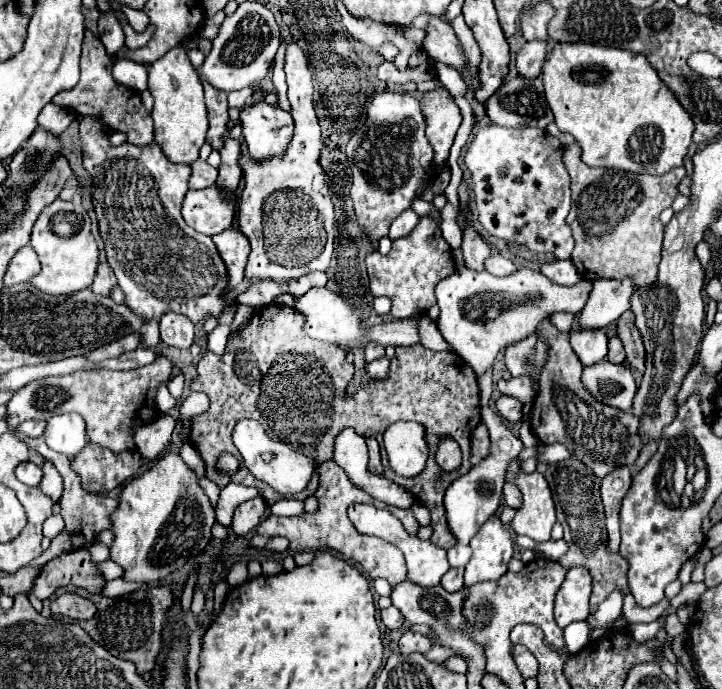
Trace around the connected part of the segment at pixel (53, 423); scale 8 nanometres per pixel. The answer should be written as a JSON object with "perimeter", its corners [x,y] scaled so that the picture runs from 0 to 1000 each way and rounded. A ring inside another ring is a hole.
{"perimeter":[[[78,601],[66,607],[64,612],[66,618],[61,627],[61,639],[72,653],[89,662],[105,662],[111,650],[119,647],[122,636],[119,636],[119,618],[114,604]]]}

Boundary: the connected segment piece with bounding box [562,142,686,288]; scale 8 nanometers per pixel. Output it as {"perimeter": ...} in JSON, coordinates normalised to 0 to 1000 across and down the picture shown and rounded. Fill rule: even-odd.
{"perimeter":[[[795,206],[787,215],[781,215],[781,241],[792,261],[792,302],[787,308],[787,328],[792,334],[792,343],[798,348],[792,380],[801,389],[801,395],[814,406],[828,403],[853,403],[853,406],[881,406],[881,418],[898,415],[909,409],[911,401],[911,383],[917,372],[917,348],[920,348],[920,325],[914,319],[914,311],[920,302],[931,299],[936,290],[939,267],[950,255],[947,244],[934,244],[920,255],[898,255],[898,253],[873,253],[873,250],[856,250],[856,247],[839,247],[839,244],[820,244],[812,241],[803,232],[803,212]]]}

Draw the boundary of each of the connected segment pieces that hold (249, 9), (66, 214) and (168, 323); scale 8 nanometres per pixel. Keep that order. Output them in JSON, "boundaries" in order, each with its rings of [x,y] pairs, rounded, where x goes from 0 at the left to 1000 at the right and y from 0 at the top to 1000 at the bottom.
{"boundaries":[[[[335,3],[327,17],[321,23],[313,23],[313,29],[305,35],[302,52],[294,61],[294,73],[285,81],[283,93],[274,99],[274,110],[307,134],[355,125],[368,110],[385,67],[388,44],[377,17],[357,3]]],[[[75,290],[58,305],[44,331],[42,348],[42,357],[50,363],[58,380],[55,398],[50,398],[44,406],[50,418],[72,430],[86,430],[127,415],[136,389],[136,357],[127,343],[125,325],[127,322],[122,313],[108,313],[102,302],[91,305],[91,299],[86,299],[86,290]]],[[[230,453],[222,462],[222,493],[233,502],[263,505],[269,496],[269,470],[260,464],[260,459]]]]}

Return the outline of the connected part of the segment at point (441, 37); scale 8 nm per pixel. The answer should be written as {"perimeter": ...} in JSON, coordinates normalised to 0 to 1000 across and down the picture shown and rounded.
{"perimeter":[[[596,23],[593,38],[587,41],[590,52],[584,61],[584,70],[609,90],[618,90],[623,96],[629,96],[632,102],[640,102],[643,93],[643,81],[640,81],[640,70],[637,61],[626,44],[623,35],[612,32],[609,23]]]}

